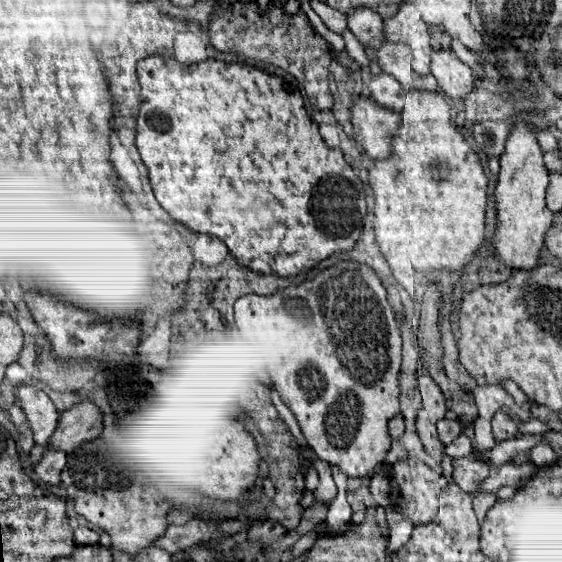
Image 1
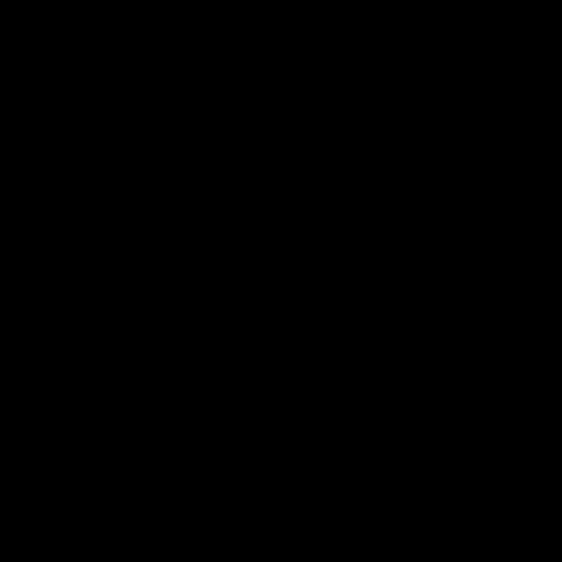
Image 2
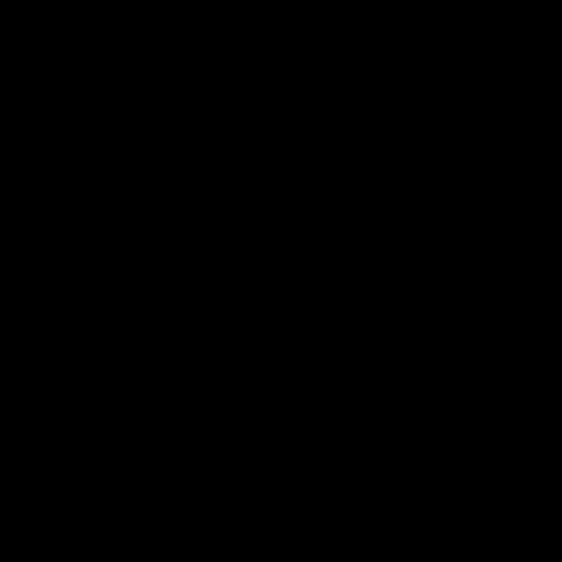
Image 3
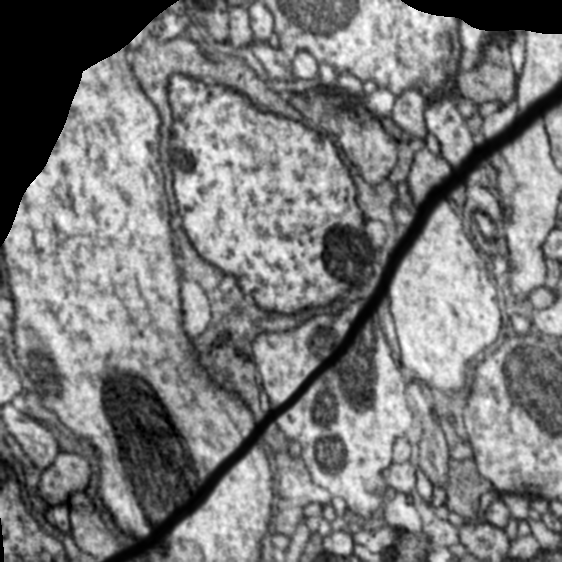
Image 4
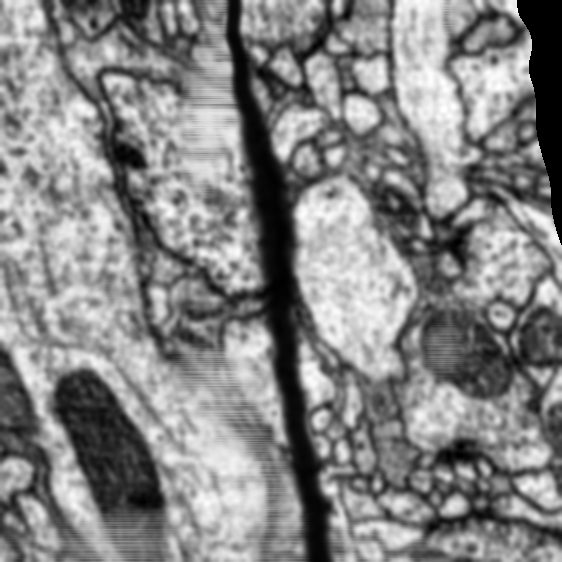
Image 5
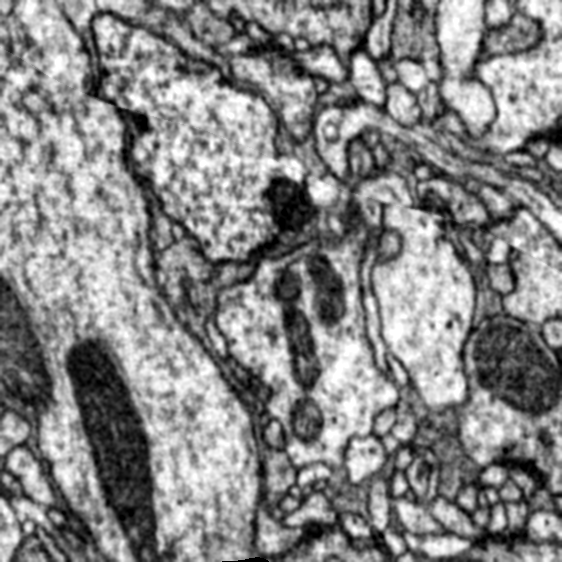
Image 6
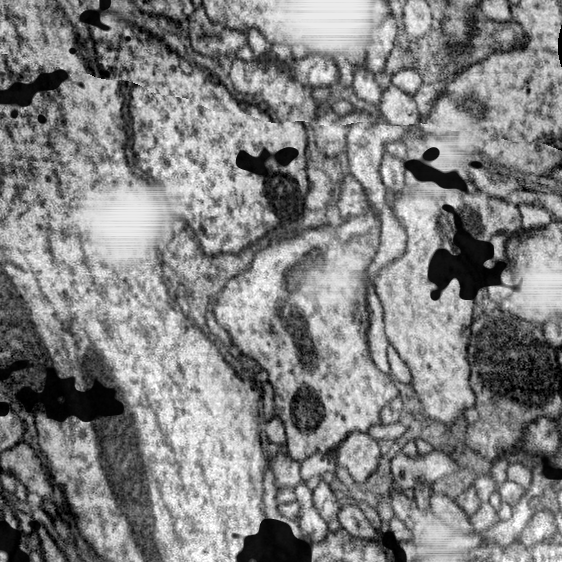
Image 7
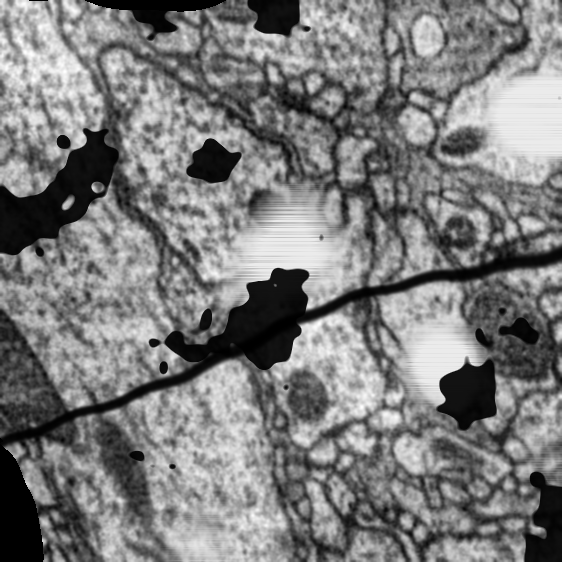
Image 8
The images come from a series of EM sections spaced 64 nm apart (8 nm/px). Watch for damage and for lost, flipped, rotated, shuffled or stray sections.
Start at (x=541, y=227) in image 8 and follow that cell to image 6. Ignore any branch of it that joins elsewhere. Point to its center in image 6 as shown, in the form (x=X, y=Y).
(x=496, y=202)

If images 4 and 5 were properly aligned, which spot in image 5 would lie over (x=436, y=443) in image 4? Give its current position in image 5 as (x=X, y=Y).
(x=357, y=414)

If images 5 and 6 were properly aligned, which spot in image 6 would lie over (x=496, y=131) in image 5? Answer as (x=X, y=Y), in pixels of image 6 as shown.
(x=528, y=135)

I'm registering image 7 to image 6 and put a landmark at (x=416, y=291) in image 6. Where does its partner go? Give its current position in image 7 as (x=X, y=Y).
(x=417, y=288)

